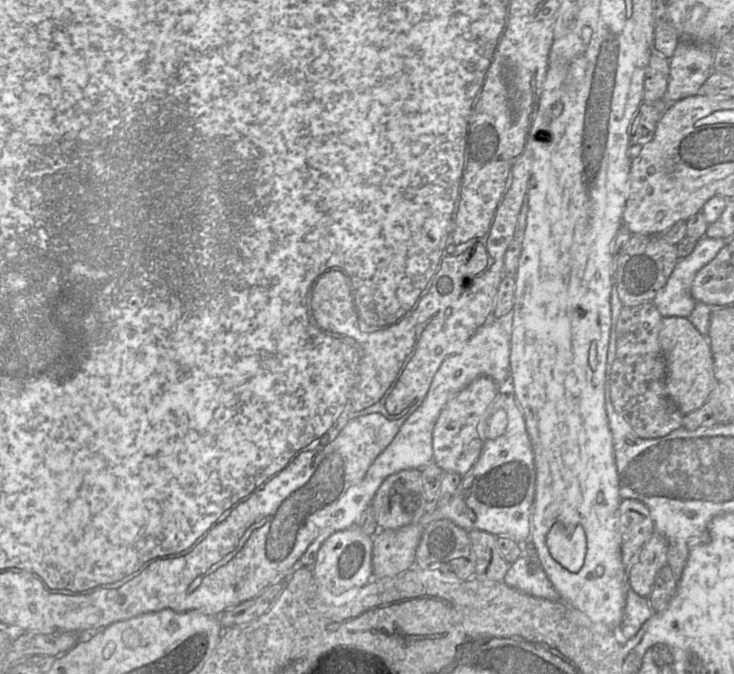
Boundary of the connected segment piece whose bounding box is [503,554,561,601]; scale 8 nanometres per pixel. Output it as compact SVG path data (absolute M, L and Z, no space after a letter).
M524 554L510 564L503 582L509 587L531 596L551 601L561 599L542 566L531 569Z

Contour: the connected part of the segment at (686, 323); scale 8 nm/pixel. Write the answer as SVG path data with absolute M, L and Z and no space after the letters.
M663 317L659 343L667 364L666 388L683 415L703 406L714 386L713 358L707 337L687 317Z

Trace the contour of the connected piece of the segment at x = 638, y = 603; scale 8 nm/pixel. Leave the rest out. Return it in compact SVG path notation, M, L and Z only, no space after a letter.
M629 588L626 595L624 618L618 629L620 638L629 640L634 637L654 613L648 598L639 596Z

